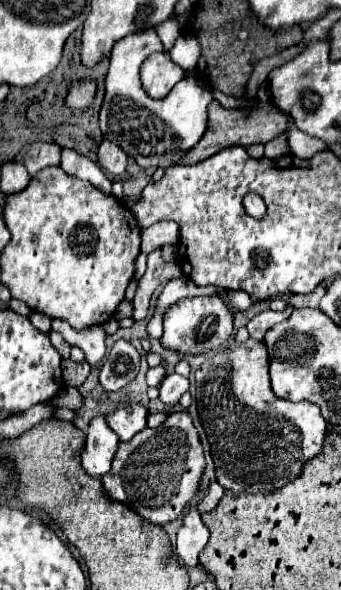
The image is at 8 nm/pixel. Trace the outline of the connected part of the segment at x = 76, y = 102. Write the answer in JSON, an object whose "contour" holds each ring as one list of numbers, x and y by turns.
{"contour":[[81,78,81,82,73,82,67,94,67,106,73,108,88,108,94,100,95,92,97,91,97,83]]}

